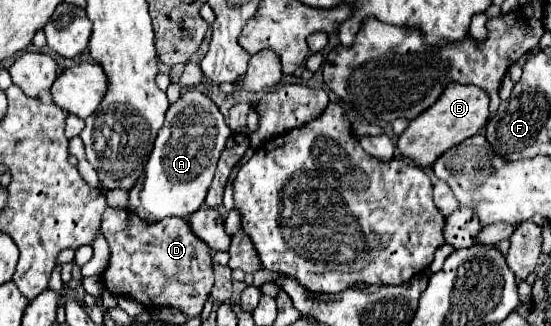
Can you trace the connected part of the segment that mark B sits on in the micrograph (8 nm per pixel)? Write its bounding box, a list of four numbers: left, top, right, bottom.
[397,83,489,167]

